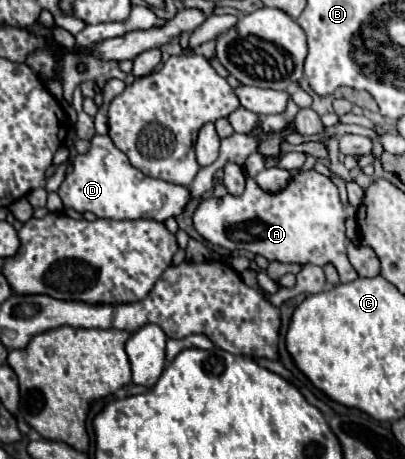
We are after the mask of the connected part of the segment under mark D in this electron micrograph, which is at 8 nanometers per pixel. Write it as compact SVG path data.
M95 134L89 152L77 154L73 158L73 172L65 176L57 194L67 208L73 208L77 212L93 212L97 218L111 220L151 218L165 222L167 218L177 218L179 214L183 214L191 200L191 188L149 178L133 168L129 158L125 158L125 154L121 154L121 150L113 146L113 140L107 134Z

